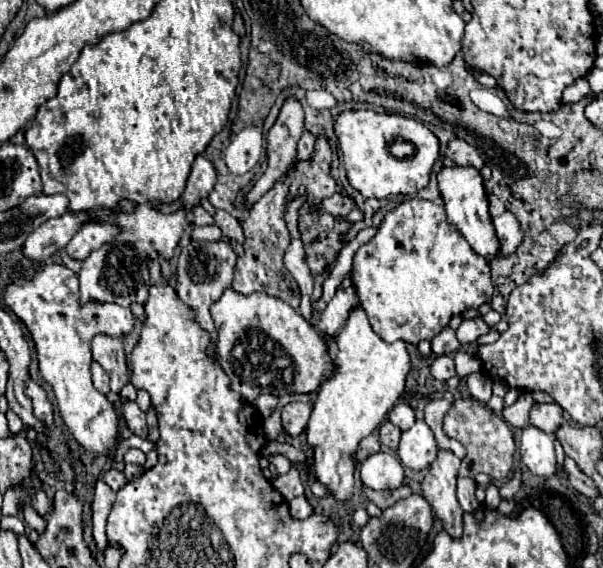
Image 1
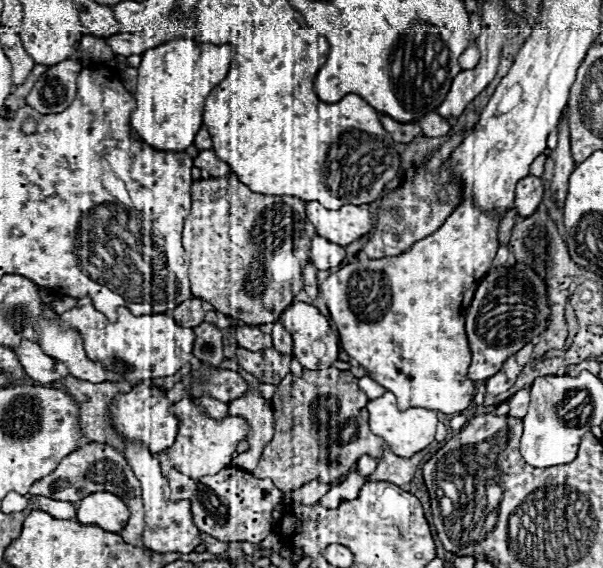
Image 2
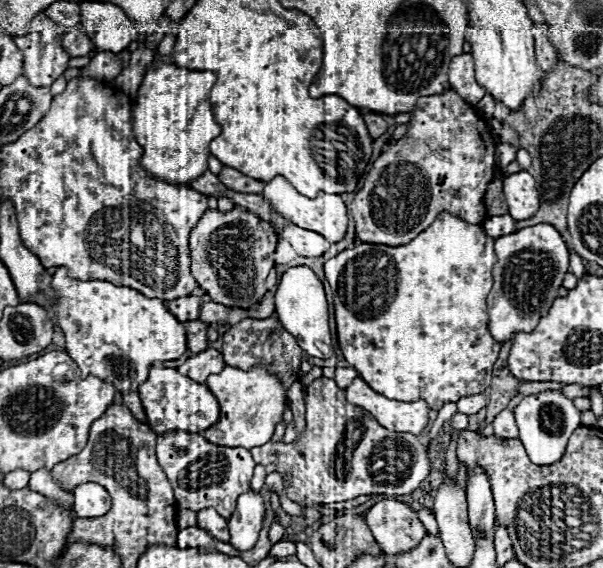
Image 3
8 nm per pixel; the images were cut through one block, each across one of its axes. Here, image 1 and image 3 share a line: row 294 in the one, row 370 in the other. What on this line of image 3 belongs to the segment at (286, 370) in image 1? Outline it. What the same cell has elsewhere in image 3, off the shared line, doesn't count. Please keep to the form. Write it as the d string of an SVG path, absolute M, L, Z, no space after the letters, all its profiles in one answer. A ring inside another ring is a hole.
M224 366L220 374L210 374L206 384L220 404L220 420L212 428L200 432L200 436L218 446L232 446L246 450L270 442L274 428L278 422L282 422L288 404L288 388L282 386L276 374L270 374L266 366L254 366L250 370Z

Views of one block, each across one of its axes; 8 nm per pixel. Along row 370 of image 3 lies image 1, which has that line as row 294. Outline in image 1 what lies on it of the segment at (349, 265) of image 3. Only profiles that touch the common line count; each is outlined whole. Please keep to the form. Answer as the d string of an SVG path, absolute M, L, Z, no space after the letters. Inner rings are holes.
M418 198L402 202L384 218L378 234L368 244L360 246L354 256L352 276L360 306L366 310L374 332L382 340L406 340L414 346L420 340L432 340L442 328L448 326L452 316L490 302L494 292L488 262L470 248L466 238L452 224L448 224L444 206Z

